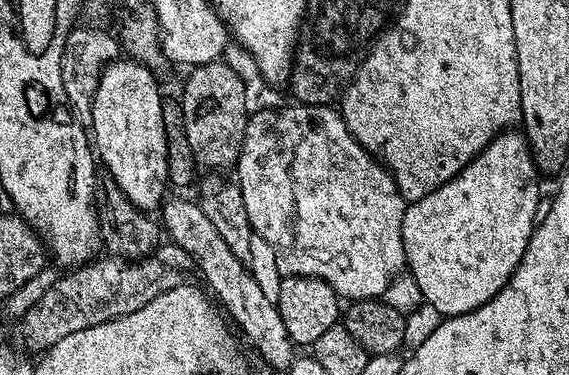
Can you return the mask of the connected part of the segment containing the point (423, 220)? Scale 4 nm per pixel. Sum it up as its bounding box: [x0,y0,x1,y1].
[402,130,540,317]

